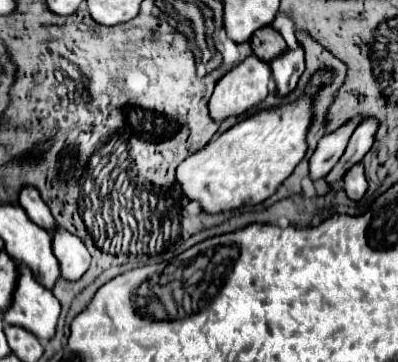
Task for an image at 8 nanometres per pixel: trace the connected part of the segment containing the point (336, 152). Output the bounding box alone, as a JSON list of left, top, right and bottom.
[310,116,362,180]

